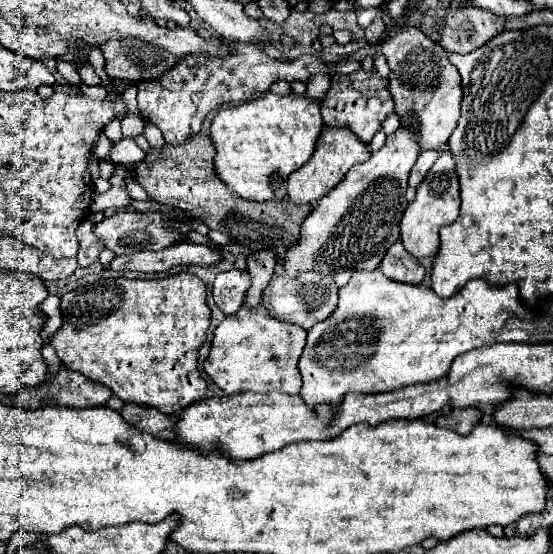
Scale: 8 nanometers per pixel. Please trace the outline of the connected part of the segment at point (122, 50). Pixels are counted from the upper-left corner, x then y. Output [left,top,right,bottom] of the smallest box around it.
[100,40,178,84]

